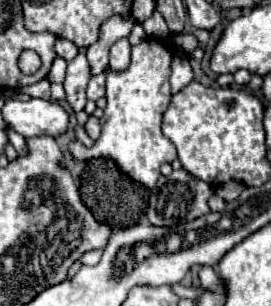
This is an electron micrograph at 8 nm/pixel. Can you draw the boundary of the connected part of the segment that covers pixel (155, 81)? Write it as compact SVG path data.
M144 38L140 44L132 48L132 64L126 72L114 74L112 70L106 72L106 108L102 116L102 134L94 142L94 146L78 146L68 144L70 154L76 160L90 160L108 156L116 162L120 172L130 176L134 182L142 184L144 188L154 188L156 180L160 178L160 166L170 164L176 160L174 144L162 134L162 114L170 104L170 62L172 52L164 42L154 38Z

